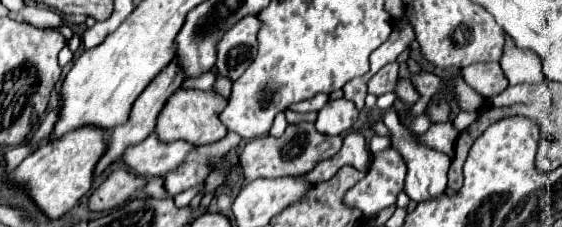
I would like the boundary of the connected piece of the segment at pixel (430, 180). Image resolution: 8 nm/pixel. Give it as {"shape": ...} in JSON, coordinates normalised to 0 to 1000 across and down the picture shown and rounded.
{"shape":[[[687,489],[680,529],[696,590],[699,652],[717,687],[717,705],[724,722],[721,846],[728,855],[728,872],[738,881],[738,890],[753,890],[753,881],[760,881],[767,863],[788,855],[792,828],[795,828],[795,749],[799,749],[802,696],[795,678],[774,661],[774,652],[763,652],[763,643],[742,626],[742,590],[710,542],[705,489]]]}

